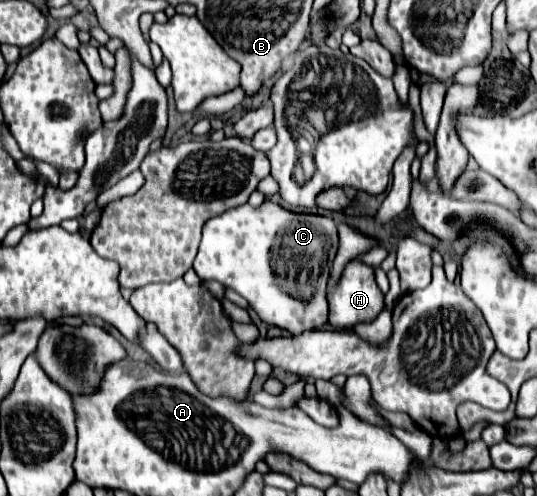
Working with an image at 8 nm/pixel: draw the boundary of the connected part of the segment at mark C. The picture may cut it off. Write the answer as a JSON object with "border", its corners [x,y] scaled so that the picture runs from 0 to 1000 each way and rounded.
{"border":[[[492,405],[484,417],[454,409],[432,425],[417,425],[417,433],[387,442],[376,462],[376,486],[361,522],[361,546],[376,567],[399,563],[417,579],[447,591],[492,651],[533,663],[540,675],[555,675],[559,667],[607,655],[611,623],[603,623],[603,591],[615,530],[626,518],[626,506],[629,462],[618,438],[547,429],[507,405]]]}

